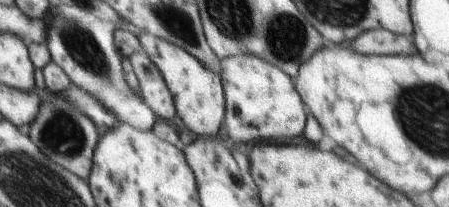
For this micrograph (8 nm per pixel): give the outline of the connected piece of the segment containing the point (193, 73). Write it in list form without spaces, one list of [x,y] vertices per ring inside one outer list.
[[[143,32],[137,37],[142,49],[159,69],[163,69],[162,76],[171,81],[171,93],[179,97],[179,117],[185,127],[191,131],[191,136],[217,135],[223,119],[226,119],[225,98],[221,87],[221,75],[207,67],[199,57],[189,53],[185,48],[175,45],[174,42]]]

